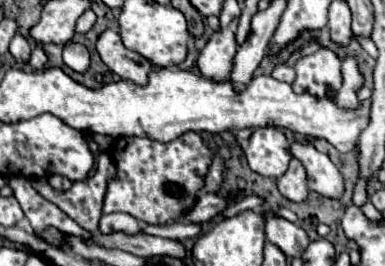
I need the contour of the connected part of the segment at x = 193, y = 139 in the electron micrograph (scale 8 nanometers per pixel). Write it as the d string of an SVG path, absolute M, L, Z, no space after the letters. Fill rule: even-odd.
M185 133L183 137L171 143L161 143L149 137L119 137L113 143L111 159L115 163L117 175L107 183L107 191L103 199L103 213L105 215L107 213L129 213L143 223L165 225L169 221L181 221L191 211L191 205L195 205L199 191L205 183L205 175L211 165L213 153L203 143L199 133Z

